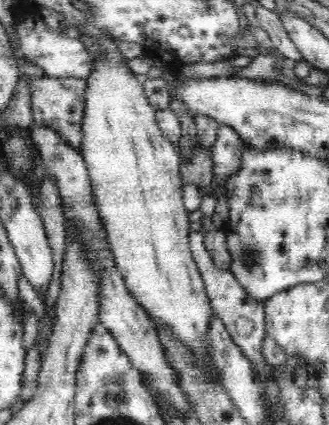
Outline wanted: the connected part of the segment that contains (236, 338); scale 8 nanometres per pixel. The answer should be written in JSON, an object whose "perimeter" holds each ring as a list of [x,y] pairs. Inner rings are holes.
{"perimeter":[[[203,231],[189,232],[189,245],[194,262],[201,274],[206,294],[208,299],[210,299],[213,313],[224,323],[226,330],[230,333],[234,343],[240,347],[242,353],[256,365],[256,369],[260,373],[261,382],[267,386],[267,400],[275,408],[278,408],[278,404],[280,404],[280,391],[278,391],[278,387],[274,384],[274,380],[271,378],[273,375],[271,374],[271,368],[269,368],[265,361],[264,338],[266,333],[263,302],[248,296],[246,289],[236,281],[236,277],[234,277],[230,270],[225,271],[214,265],[214,261],[212,261],[212,257],[210,257],[210,253],[208,253],[208,249],[206,249],[204,244],[204,236],[205,232]]]}

